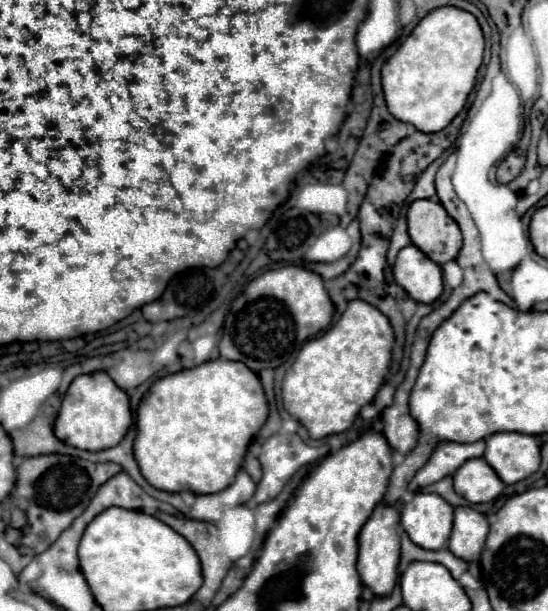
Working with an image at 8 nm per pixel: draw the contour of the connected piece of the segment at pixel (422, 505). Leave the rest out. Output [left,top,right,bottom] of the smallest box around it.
[400,493,454,549]

